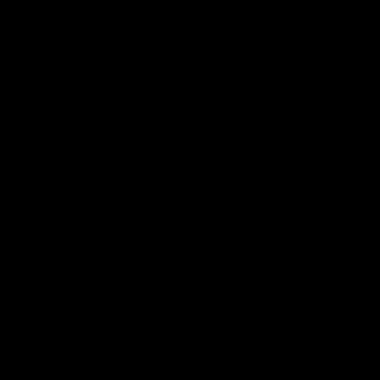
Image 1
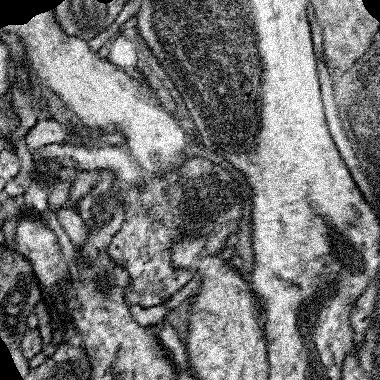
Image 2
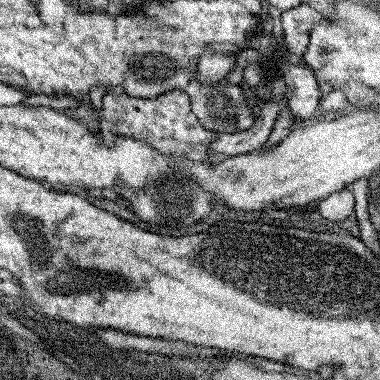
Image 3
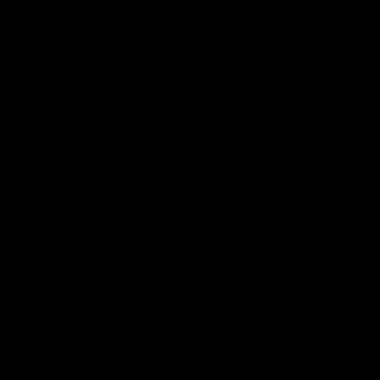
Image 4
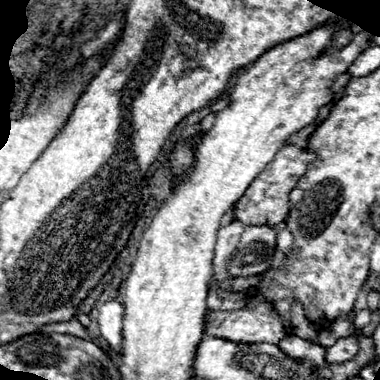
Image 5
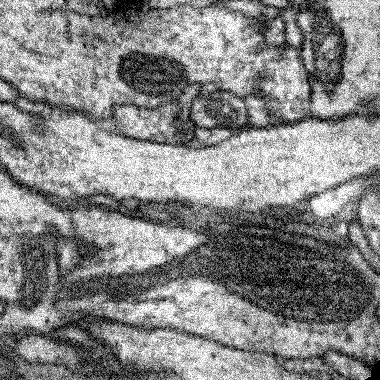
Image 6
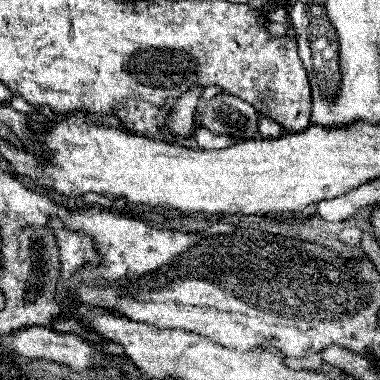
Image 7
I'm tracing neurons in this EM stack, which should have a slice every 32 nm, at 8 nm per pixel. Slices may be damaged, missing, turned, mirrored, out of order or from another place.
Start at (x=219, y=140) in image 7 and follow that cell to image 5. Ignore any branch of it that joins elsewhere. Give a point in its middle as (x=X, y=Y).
(x=228, y=236)

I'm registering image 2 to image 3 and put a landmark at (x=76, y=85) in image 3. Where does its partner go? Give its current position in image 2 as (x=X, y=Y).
(x=146, y=338)

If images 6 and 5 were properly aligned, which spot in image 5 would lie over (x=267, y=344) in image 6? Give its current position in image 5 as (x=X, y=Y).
(x=23, y=193)

